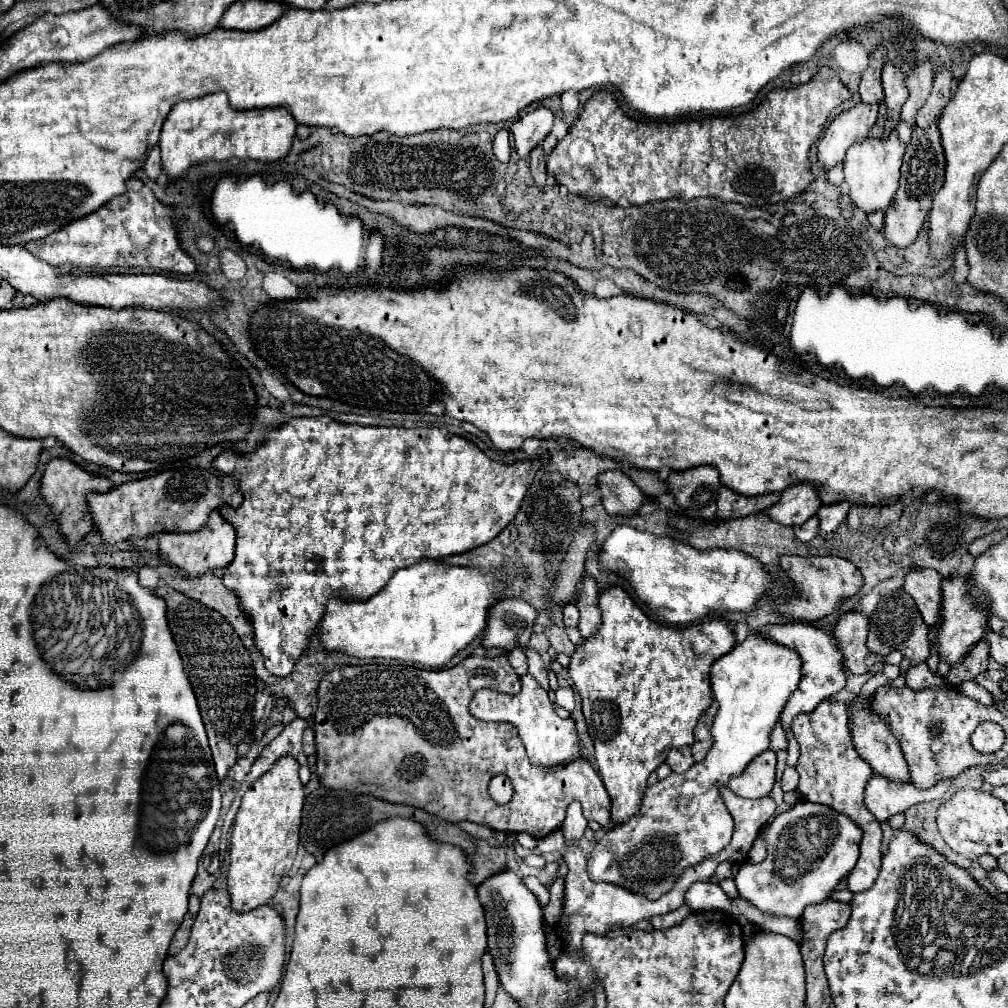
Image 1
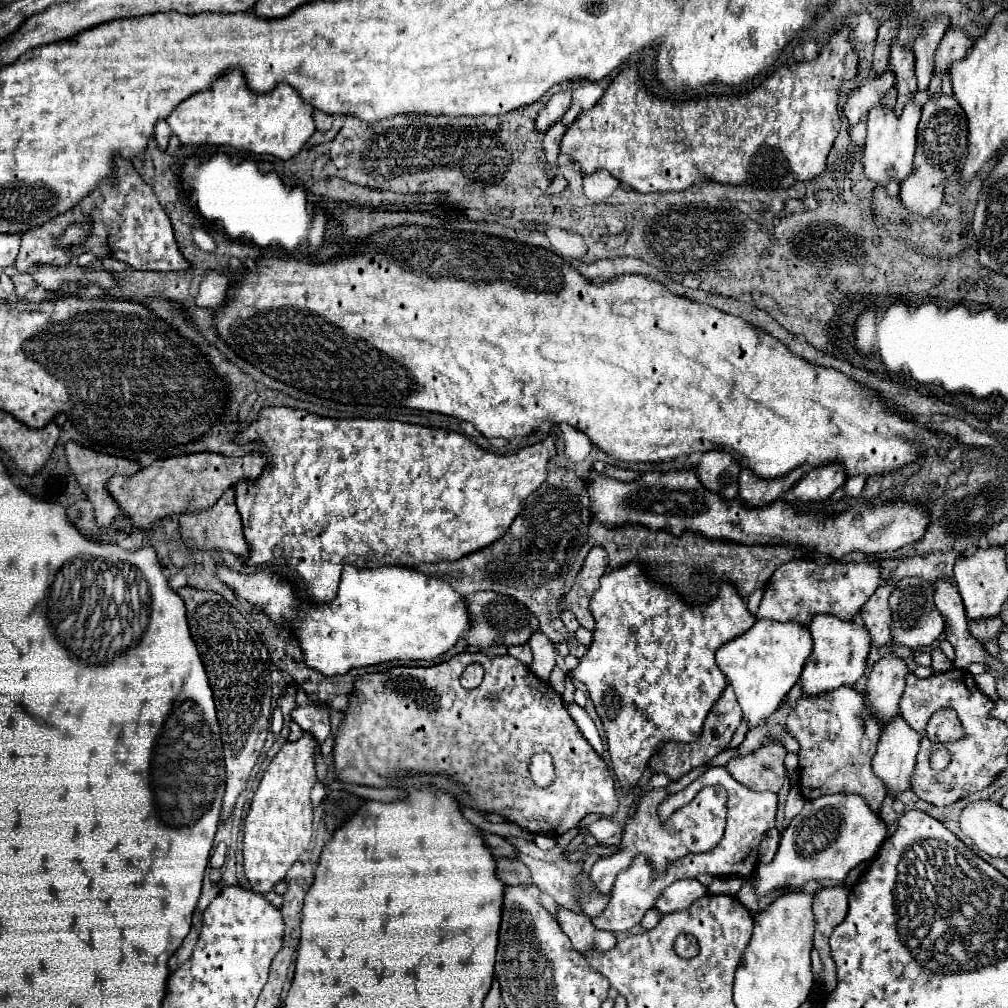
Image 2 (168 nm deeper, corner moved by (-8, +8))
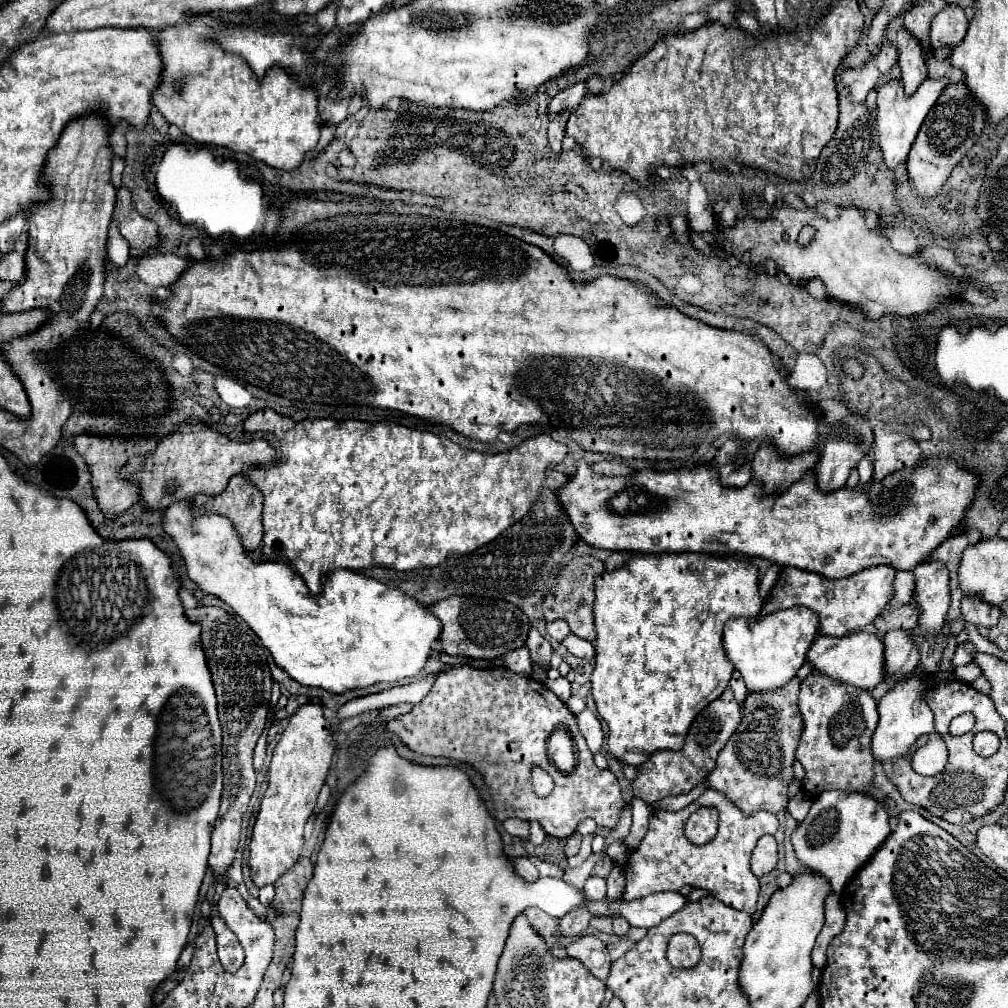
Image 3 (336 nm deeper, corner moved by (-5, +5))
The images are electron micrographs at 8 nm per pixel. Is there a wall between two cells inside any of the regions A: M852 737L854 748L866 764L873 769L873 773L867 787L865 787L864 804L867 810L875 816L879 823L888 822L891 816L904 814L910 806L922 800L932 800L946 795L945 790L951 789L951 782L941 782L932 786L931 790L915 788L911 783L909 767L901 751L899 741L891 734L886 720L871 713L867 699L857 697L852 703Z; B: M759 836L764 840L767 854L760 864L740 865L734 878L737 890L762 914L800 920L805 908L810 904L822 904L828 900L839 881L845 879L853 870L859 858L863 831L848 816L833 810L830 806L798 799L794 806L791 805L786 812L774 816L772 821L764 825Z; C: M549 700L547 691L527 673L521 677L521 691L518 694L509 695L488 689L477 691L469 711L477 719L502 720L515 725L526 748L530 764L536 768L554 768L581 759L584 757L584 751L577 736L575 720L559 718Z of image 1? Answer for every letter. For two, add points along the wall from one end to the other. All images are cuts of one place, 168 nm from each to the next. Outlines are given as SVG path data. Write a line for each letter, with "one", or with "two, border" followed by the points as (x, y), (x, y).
A: two, border (874, 774), (892, 779), (910, 783)
B: one
C: one

